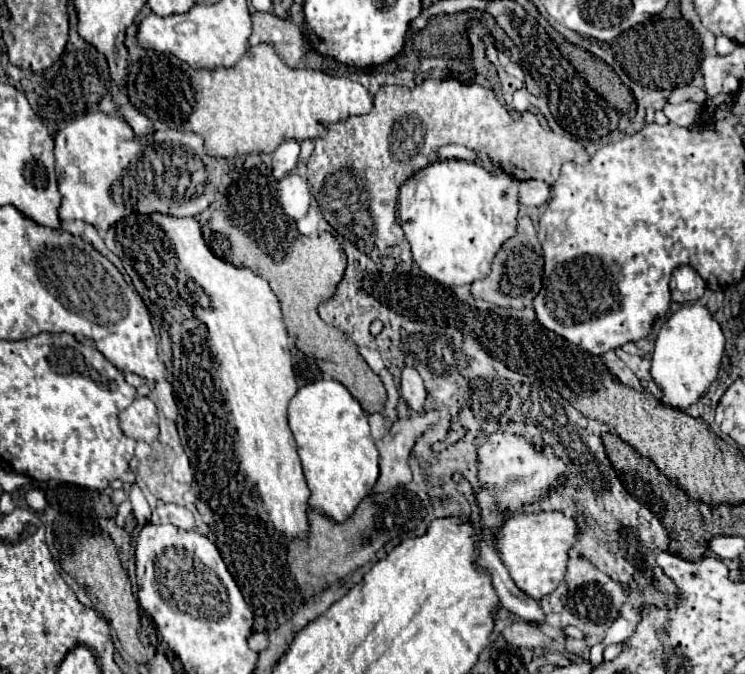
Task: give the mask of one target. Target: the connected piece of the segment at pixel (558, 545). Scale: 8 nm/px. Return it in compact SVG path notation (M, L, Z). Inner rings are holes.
M537 511L537 513L515 513L497 531L497 551L501 561L509 569L509 575L533 599L543 599L553 593L565 577L567 553L579 537L579 525L573 517L561 511Z

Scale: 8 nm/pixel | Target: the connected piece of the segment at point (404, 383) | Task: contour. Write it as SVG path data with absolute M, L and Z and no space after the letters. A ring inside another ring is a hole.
M403 367L401 371L401 395L413 411L423 411L427 391L421 375L413 367Z

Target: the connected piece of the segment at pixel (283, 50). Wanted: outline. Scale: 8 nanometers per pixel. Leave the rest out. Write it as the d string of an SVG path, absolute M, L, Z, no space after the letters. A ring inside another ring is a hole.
M255 11L251 15L253 19L253 33L249 37L249 45L257 45L261 41L273 43L281 59L285 61L287 67L297 69L303 65L305 57L305 43L299 27L293 23L291 13L285 17L273 15L273 13L261 13Z

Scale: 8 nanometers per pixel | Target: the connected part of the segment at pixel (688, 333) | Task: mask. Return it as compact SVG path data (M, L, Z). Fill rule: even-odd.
M693 303L681 307L669 317L655 339L655 351L651 357L651 377L663 391L661 405L673 409L687 409L697 403L699 397L717 379L725 337L721 325L713 319L707 307Z

